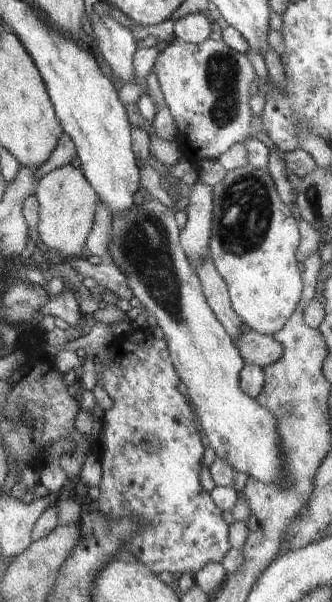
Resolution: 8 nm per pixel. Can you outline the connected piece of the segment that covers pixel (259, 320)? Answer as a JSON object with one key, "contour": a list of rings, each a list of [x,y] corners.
{"contour":[[[248,164],[235,170],[228,170],[224,179],[213,187],[213,218],[209,241],[211,260],[214,262],[222,279],[226,282],[232,309],[239,315],[240,321],[244,325],[248,325],[252,331],[260,335],[264,334],[274,337],[286,325],[288,318],[295,312],[302,295],[303,283],[301,269],[298,269],[301,267],[297,266],[299,264],[295,256],[298,244],[300,243],[300,234],[298,233],[297,221],[291,215],[291,209],[281,200],[275,186],[275,181],[267,169],[255,168]]]}

